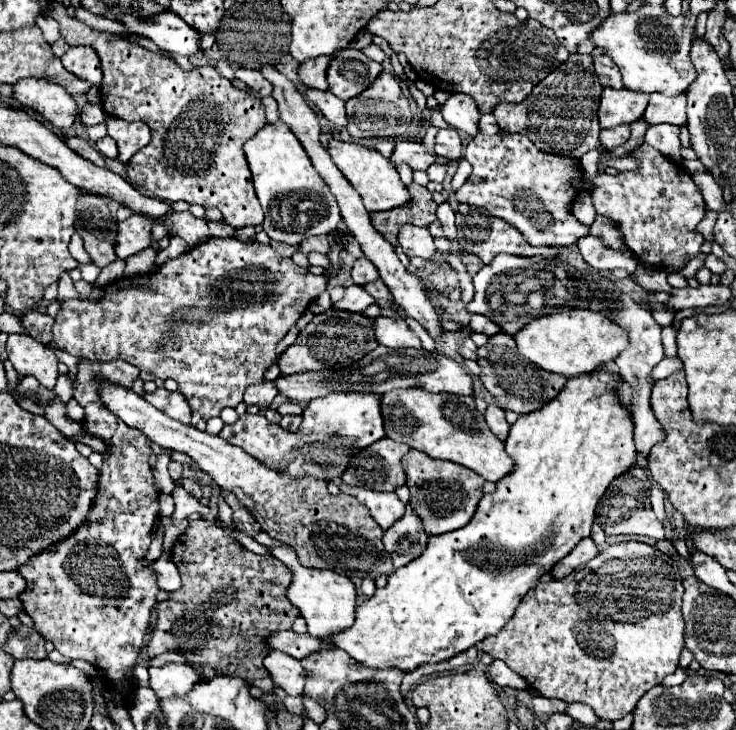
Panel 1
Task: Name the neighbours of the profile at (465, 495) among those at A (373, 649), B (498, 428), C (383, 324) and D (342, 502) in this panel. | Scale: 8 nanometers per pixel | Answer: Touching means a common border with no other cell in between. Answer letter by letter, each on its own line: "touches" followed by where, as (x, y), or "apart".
A: touches (462, 526)
B: apart
C: apart
D: apart

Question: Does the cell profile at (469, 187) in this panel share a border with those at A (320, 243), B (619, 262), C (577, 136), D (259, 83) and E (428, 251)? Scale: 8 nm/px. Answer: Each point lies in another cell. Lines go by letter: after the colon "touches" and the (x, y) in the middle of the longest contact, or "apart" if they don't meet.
A: apart
B: touches (581, 237)
C: touches (538, 147)
D: apart
E: apart

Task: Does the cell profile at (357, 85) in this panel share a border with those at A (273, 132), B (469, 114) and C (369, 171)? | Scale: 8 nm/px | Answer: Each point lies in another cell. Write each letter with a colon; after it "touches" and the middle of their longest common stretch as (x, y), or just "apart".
A: apart
B: apart
C: apart

